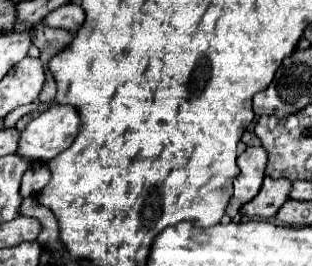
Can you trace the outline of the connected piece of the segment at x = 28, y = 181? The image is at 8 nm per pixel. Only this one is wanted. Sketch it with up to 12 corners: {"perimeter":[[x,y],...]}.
{"perimeter":[[43,163],[29,165],[21,181],[21,197],[35,195],[49,181]]}

